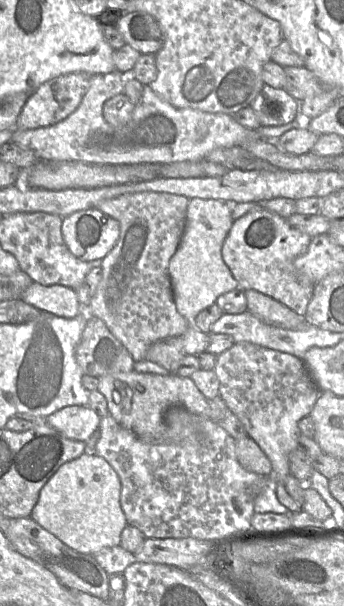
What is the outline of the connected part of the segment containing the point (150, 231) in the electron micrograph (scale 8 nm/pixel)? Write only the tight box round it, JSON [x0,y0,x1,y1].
[84,192,190,360]

